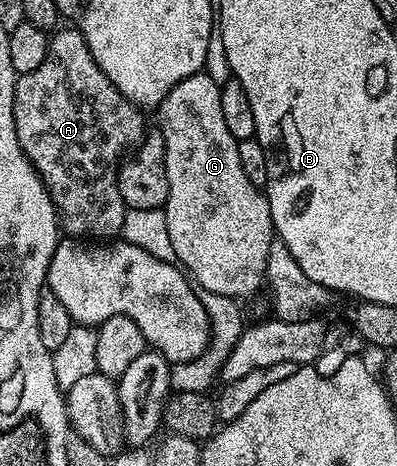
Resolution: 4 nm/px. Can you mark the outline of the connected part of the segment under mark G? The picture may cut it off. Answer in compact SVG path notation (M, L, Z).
M199 73L180 81L156 108L156 127L164 137L168 173L168 201L164 210L168 221L169 250L174 251L173 258L185 268L189 278L202 291L244 301L248 295L263 288L266 257L276 236L265 194L248 181L240 166L238 140L228 133L224 112L220 109L221 92L220 84L212 81L210 75Z

